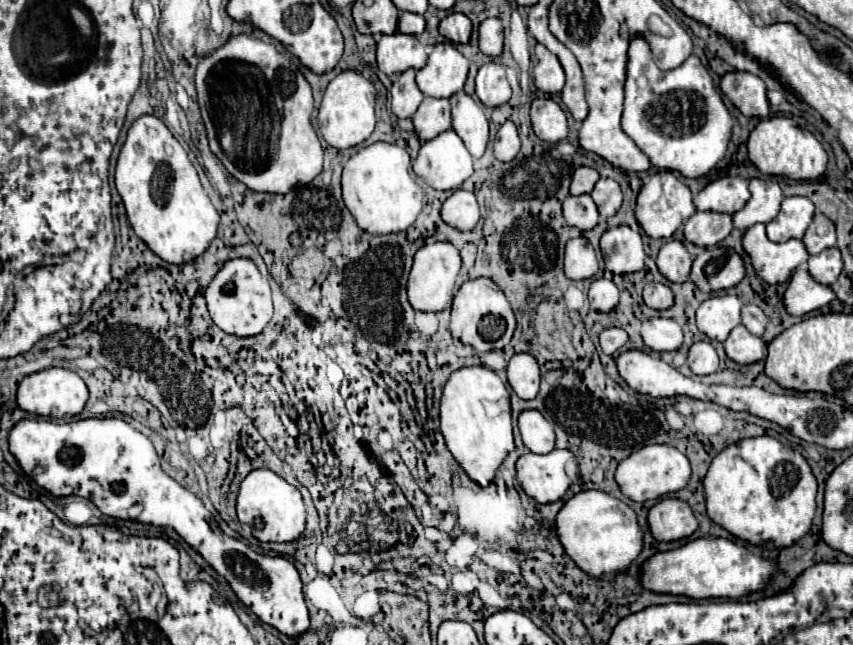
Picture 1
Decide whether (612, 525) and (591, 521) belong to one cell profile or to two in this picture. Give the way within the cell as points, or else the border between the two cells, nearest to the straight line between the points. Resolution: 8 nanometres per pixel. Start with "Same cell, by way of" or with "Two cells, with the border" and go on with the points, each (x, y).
Same cell, by way of (601, 521)

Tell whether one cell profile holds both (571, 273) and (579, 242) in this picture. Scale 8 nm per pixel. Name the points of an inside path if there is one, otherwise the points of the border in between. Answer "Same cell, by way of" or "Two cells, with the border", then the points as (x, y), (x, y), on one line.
Same cell, by way of (579, 258)

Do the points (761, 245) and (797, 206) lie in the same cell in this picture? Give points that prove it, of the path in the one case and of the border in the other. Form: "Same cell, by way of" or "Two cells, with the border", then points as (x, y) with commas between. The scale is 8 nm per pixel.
Two cells, with the border (765, 224), (768, 239), (770, 239), (770, 241), (773, 241), (774, 243), (785, 243), (786, 241), (792, 239), (802, 240)

